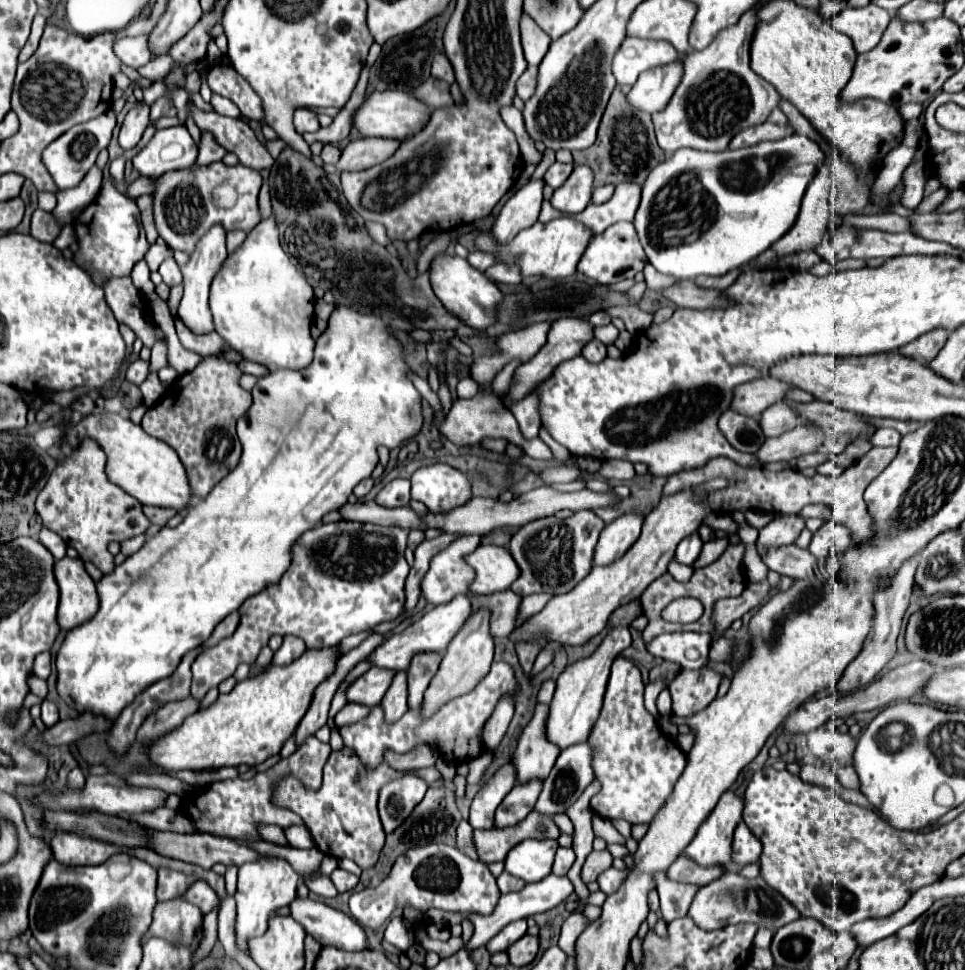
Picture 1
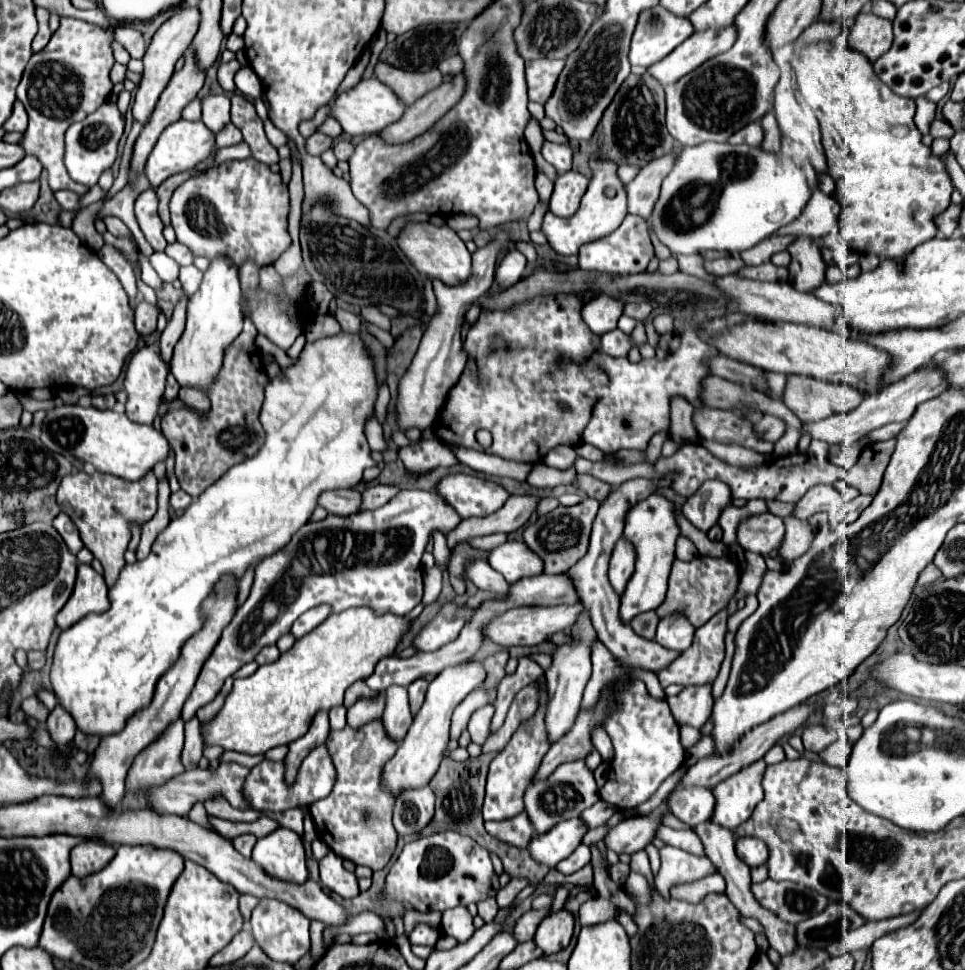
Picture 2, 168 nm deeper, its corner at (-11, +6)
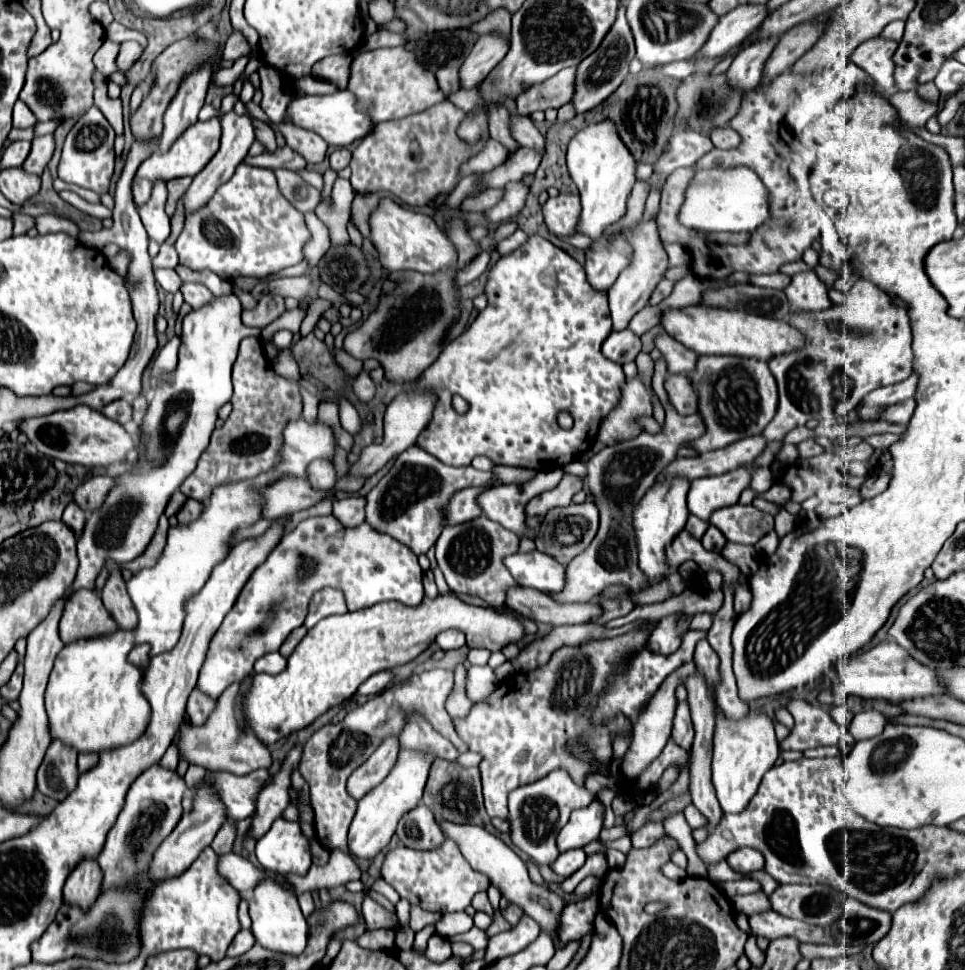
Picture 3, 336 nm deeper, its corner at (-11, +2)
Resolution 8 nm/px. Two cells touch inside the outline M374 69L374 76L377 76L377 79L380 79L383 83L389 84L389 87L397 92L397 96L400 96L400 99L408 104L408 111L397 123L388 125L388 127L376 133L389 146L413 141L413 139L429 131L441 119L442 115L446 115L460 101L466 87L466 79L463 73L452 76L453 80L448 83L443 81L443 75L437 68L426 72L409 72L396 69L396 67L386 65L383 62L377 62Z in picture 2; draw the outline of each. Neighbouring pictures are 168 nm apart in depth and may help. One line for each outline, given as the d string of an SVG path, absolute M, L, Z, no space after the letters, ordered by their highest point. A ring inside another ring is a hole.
M377 62L374 69L374 76L389 84L389 87L397 92L397 96L408 105L416 103L423 95L440 87L444 82L443 75L437 68L426 72L409 72Z
M464 74L452 76L453 80L443 82L440 87L429 91L416 103L408 105L408 111L397 123L393 123L378 131L377 136L386 145L399 145L413 141L429 131L442 115L456 105L466 87Z

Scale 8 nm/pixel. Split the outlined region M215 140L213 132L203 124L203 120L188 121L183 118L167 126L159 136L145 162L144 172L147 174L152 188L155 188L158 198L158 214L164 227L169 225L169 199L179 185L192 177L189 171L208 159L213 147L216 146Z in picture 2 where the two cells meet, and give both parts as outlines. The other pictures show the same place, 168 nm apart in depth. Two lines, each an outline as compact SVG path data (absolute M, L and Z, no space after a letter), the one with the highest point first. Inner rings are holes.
M178 119L163 130L161 136L149 154L149 158L144 165L144 172L151 182L152 188L159 187L165 179L176 175L176 173L188 172L197 164L206 161L213 147L216 146L213 132L200 121L188 121Z
M189 171L176 173L176 175L165 179L159 187L155 188L155 194L157 194L158 198L158 214L164 227L169 225L169 199L171 199L175 189L185 181L188 181L190 177L192 176Z

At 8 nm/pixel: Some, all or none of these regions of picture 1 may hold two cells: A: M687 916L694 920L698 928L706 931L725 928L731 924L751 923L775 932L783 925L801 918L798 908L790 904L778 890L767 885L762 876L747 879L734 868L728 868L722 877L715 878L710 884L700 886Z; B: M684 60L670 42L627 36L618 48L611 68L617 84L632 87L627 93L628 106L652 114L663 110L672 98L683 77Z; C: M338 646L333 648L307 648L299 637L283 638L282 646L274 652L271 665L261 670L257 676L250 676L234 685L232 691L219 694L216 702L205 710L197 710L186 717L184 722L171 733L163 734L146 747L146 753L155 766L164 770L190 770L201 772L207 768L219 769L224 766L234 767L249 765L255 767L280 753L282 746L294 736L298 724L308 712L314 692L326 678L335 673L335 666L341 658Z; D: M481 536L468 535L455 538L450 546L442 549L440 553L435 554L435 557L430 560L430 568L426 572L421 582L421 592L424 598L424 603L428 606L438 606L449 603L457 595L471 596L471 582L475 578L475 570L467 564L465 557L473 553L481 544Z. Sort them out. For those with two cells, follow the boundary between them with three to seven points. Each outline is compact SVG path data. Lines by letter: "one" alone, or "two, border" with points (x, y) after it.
A: one
B: two, border (680, 55), (671, 63), (661, 64), (644, 71), (635, 80), (633, 86)
C: two, border (307, 648), (287, 664), (271, 664)
D: one

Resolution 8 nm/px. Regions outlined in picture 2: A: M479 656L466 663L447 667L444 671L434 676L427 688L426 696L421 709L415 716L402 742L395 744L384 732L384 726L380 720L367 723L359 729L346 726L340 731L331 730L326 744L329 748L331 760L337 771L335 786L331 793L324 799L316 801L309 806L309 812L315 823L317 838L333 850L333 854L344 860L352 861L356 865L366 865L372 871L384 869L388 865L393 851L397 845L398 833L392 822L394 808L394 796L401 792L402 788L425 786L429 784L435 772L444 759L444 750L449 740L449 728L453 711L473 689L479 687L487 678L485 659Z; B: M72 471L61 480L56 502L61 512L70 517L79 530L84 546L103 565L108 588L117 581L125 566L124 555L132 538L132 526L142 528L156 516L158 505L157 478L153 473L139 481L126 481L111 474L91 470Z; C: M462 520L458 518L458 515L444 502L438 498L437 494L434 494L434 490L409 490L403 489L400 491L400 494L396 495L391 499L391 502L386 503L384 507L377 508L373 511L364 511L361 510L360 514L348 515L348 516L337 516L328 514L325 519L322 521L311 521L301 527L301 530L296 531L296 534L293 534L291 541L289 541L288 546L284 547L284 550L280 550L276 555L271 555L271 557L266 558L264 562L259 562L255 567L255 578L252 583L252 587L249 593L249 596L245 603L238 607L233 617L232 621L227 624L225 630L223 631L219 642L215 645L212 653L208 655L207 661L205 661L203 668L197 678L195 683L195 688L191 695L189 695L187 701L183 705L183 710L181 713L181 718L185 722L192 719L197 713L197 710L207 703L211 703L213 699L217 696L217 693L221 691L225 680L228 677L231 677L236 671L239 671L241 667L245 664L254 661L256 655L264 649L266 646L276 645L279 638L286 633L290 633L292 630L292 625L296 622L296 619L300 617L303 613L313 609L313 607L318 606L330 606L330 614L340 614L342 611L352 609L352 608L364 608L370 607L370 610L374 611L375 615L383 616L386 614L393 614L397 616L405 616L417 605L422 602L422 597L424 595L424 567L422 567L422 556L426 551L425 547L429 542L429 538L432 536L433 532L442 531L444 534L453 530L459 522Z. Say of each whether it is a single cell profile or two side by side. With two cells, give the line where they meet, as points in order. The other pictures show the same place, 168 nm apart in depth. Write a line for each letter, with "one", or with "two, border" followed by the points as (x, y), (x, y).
A: two, border (396, 745), (393, 755), (383, 767), (383, 784), (393, 796)
B: one
C: one

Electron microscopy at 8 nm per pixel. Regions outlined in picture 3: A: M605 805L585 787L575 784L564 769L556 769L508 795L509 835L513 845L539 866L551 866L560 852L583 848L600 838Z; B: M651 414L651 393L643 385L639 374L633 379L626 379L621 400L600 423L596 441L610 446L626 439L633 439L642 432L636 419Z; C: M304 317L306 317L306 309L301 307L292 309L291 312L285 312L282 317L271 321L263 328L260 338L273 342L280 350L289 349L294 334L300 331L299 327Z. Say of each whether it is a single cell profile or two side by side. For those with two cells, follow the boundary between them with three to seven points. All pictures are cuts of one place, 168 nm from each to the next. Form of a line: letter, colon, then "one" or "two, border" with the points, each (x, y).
A: two, border (593, 795), (589, 802), (570, 814), (567, 822), (559, 830), (555, 843), (560, 851)
B: one
C: two, border (294, 333), (287, 329), (277, 330), (271, 336), (272, 341)

